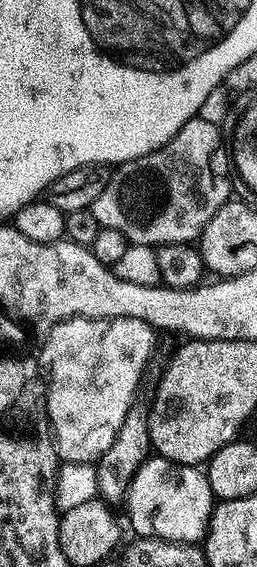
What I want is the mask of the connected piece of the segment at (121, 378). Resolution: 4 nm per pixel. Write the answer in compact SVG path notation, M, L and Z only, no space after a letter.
M71 316L61 324L55 324L43 337L44 349L38 355L39 363L48 371L46 375L46 403L48 423L56 441L56 453L61 461L88 463L99 461L110 450L118 430L128 413L133 411L132 399L140 388L144 367L152 356L154 329L138 318L113 316Z

